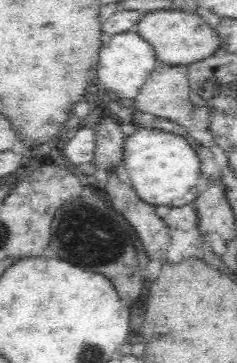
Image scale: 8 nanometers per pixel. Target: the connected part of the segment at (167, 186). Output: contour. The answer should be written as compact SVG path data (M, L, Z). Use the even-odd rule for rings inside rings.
M139 127L123 142L122 160L137 196L147 204L180 207L197 198L200 160L183 136L152 127Z

